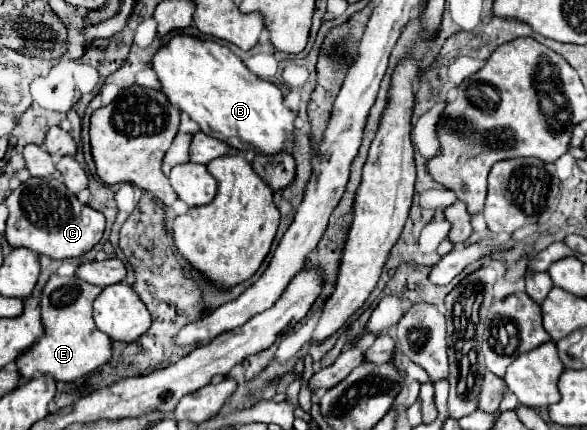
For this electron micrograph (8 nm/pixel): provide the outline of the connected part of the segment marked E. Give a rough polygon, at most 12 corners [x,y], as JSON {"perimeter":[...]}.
{"perimeter":[[50,276],[40,298],[46,334],[16,360],[74,382],[110,360],[96,328],[102,290]]}

